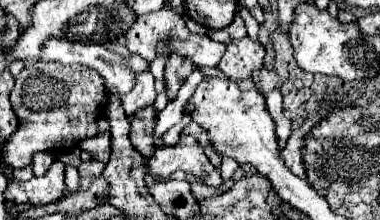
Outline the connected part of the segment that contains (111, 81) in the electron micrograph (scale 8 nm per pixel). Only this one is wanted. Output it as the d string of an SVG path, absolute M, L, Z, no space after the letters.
M50 40L46 42L44 50L42 50L42 60L56 60L62 64L84 64L88 68L98 70L98 74L104 78L106 82L106 90L110 90L110 94L128 94L134 88L134 72L126 66L124 58L112 50L108 50L102 44L78 44L78 42L70 42L70 40Z

